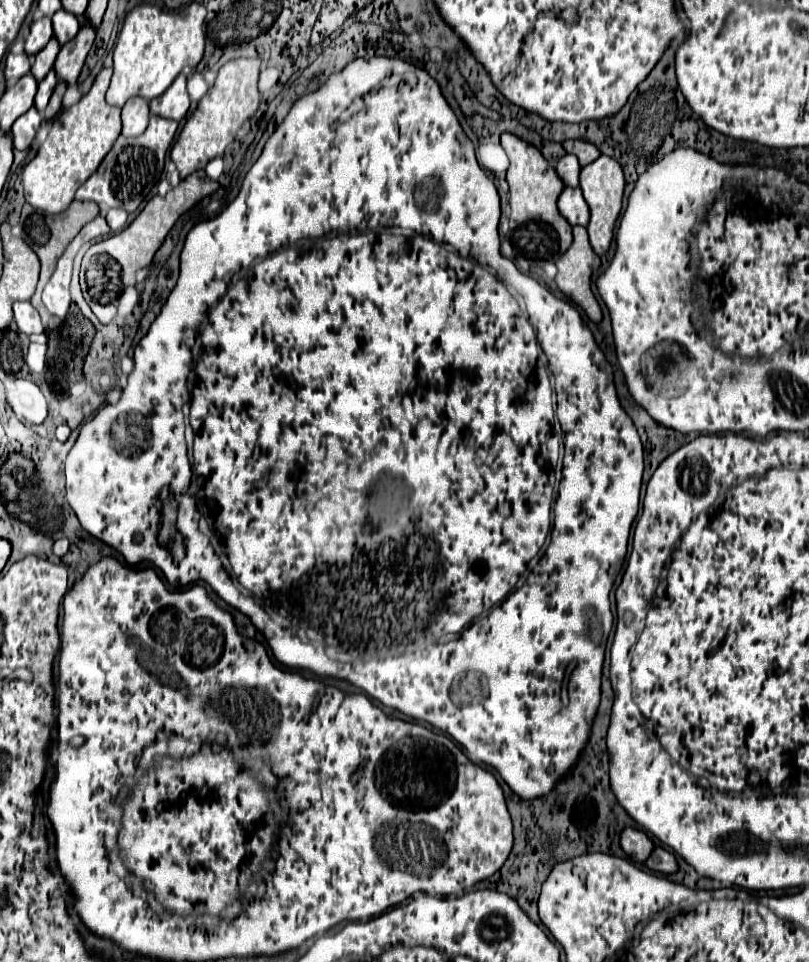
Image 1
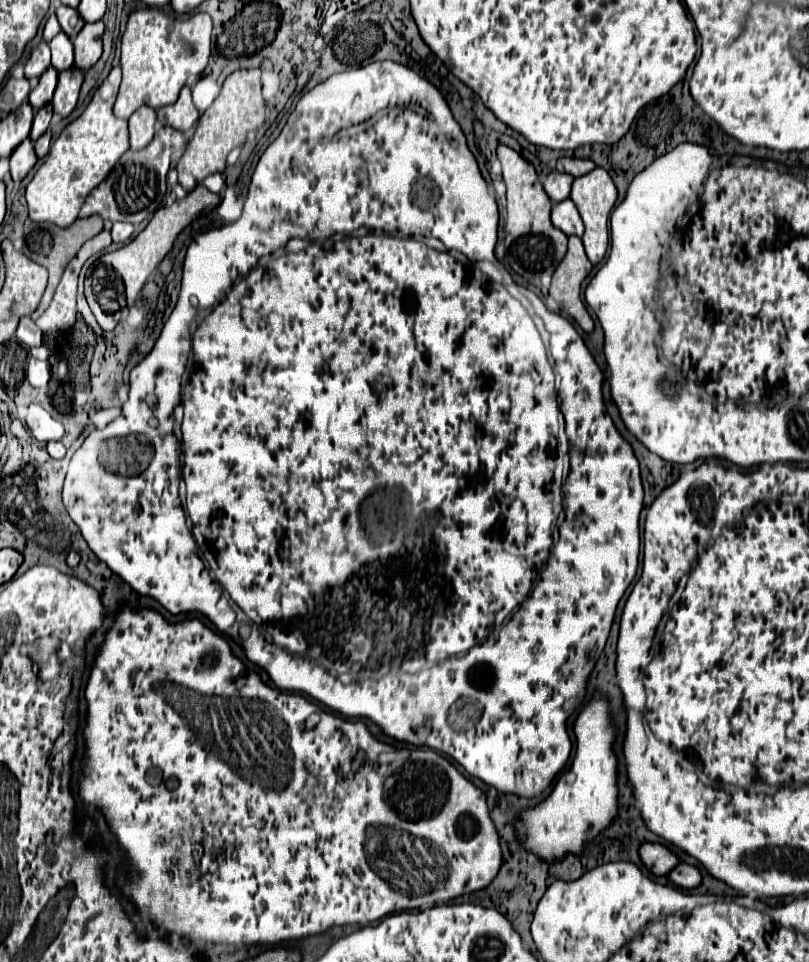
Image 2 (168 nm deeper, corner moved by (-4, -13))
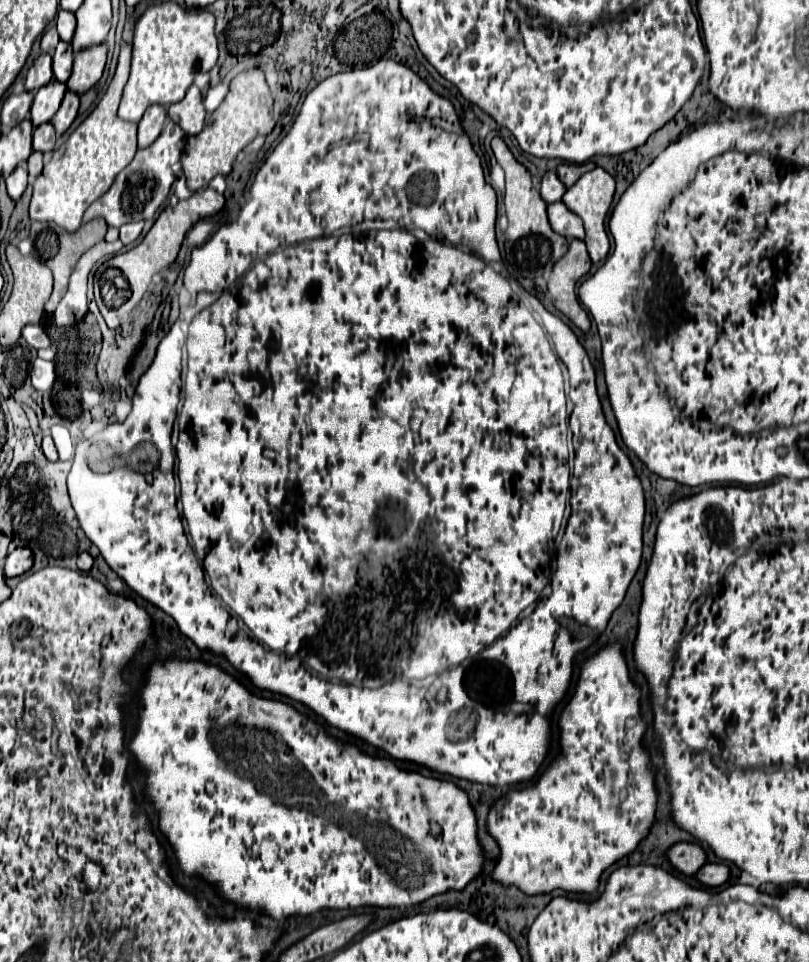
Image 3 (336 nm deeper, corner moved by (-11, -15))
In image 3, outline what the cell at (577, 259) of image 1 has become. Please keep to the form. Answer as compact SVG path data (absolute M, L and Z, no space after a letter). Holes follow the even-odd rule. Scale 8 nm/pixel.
M578 238L572 240L570 250L554 264L550 282L548 282L548 292L554 300L554 306L568 316L580 330L588 332L590 330L590 316L582 308L576 296L576 284L582 276L590 272L592 260L588 256L586 244Z

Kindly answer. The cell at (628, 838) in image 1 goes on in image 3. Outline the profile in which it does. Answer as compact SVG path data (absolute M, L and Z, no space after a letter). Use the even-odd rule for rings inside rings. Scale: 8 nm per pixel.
M692 842L674 844L672 848L668 848L666 858L668 858L668 862L670 862L678 872L682 872L682 874L686 874L686 876L696 874L698 868L706 862L704 850L702 850L698 844L692 844Z

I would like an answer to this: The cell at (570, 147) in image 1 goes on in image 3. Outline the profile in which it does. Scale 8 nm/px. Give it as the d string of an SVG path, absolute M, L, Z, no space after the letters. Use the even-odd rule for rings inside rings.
M586 162L586 164L560 164L558 166L558 176L564 180L566 186L572 186L582 174L586 174L588 170L594 170L596 164L594 162Z

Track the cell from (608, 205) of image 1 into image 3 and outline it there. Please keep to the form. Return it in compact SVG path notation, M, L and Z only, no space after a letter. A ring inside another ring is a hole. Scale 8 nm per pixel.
M594 168L592 172L586 172L574 186L570 186L568 192L562 198L562 202L584 220L584 228L586 228L584 242L588 246L588 254L590 254L592 262L606 260L606 256L610 252L610 238L608 238L608 230L606 230L606 216L608 216L608 210L612 206L614 190L616 190L616 182L612 180L612 176L604 168Z

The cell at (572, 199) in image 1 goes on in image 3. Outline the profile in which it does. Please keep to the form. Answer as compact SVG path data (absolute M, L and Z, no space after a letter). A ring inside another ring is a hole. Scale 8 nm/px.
M554 202L548 206L548 218L554 232L566 238L584 238L584 224L580 216L574 216L562 202Z

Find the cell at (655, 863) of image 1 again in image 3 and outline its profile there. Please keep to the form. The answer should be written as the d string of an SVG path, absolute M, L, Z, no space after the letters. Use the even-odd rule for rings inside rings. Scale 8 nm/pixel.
M704 864L704 866L694 874L694 878L696 878L700 884L708 886L708 888L716 888L716 886L720 886L720 884L724 884L724 882L728 880L728 874L730 874L730 870L728 870L724 864Z

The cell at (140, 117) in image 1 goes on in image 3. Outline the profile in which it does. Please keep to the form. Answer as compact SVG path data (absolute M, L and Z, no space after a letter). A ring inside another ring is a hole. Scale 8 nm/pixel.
M150 106L142 120L138 122L138 148L148 148L162 132L166 122L166 108L164 106Z

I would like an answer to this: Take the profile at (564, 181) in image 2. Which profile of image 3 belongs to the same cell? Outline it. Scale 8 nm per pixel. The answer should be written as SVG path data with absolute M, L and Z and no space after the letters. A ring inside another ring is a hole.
M546 172L542 178L542 188L540 188L542 198L552 204L552 202L560 202L562 196L566 194L566 186L562 184L562 180L558 178L556 172Z

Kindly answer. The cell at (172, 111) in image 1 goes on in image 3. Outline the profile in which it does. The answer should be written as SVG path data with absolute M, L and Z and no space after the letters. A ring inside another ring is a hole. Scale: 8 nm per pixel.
M192 84L192 88L186 92L186 96L184 96L182 102L170 104L168 116L170 116L188 136L200 134L202 128L204 128L204 116L206 116L206 110L204 110L204 106L202 106L200 90Z

